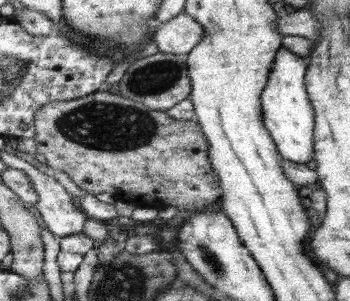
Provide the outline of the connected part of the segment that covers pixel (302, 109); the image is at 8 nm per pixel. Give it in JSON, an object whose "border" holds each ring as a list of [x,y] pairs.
{"border":[[[283,46],[276,52],[274,64],[268,74],[266,88],[260,94],[264,125],[277,145],[281,157],[293,163],[308,164],[314,160],[316,154],[316,147],[314,147],[316,111],[314,111],[309,93],[306,91],[305,75],[307,71],[308,65],[302,60],[302,57],[288,51]]]}

